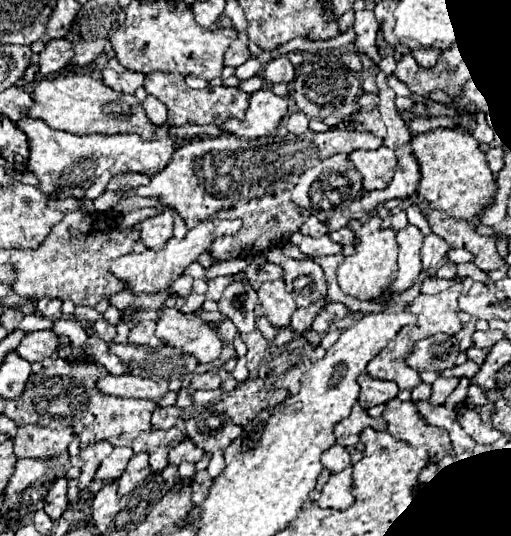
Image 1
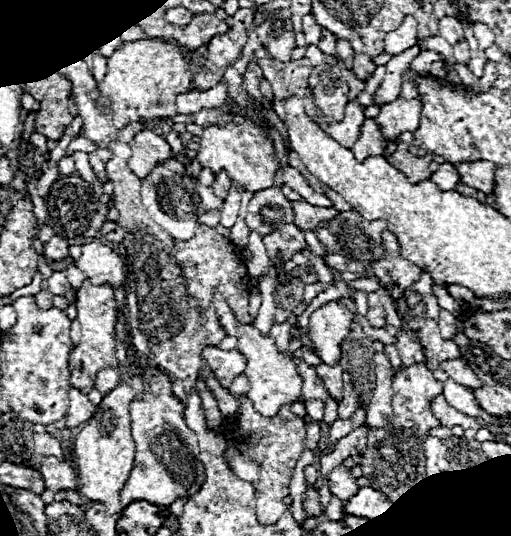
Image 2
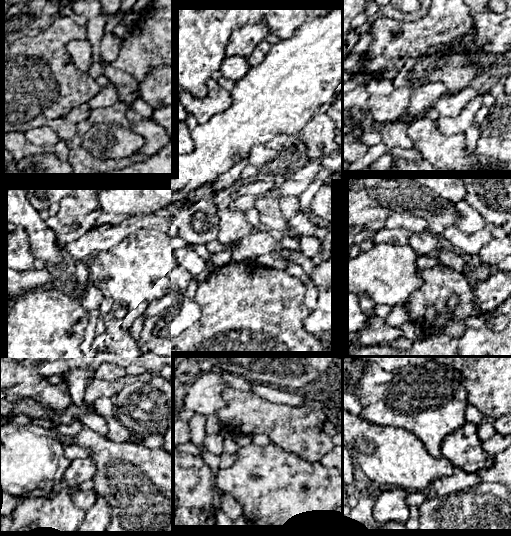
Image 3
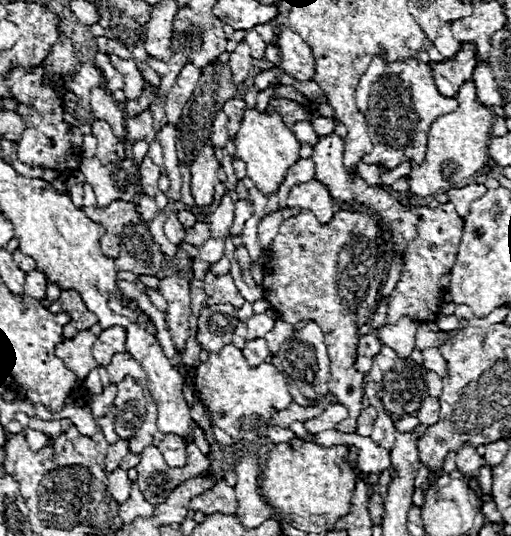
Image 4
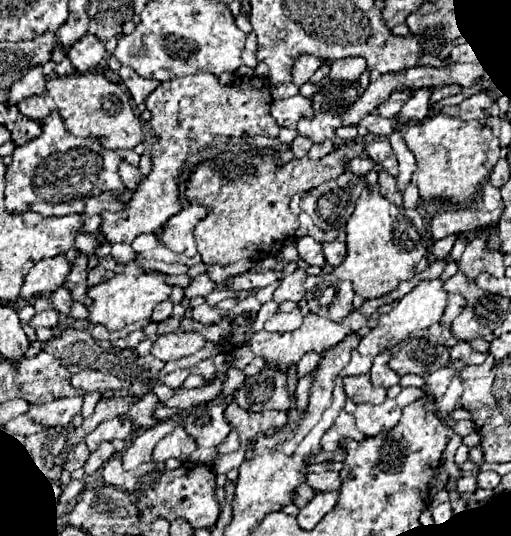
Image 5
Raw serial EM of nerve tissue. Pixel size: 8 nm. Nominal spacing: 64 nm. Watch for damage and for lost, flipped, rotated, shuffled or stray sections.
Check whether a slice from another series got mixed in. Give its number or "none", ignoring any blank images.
none

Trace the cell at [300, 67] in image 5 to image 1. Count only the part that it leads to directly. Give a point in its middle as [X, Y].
[279, 70]

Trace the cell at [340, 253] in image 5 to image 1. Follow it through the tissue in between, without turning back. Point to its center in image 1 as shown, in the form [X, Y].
[344, 237]

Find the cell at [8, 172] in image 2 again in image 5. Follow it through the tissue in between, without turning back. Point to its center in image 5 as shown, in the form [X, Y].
[400, 3]

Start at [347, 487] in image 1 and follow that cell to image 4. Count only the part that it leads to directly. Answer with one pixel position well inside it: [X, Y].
[12, 275]

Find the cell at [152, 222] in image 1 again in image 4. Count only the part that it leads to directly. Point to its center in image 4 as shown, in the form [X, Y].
[313, 195]

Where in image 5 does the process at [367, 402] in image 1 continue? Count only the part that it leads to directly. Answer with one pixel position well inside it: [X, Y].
[359, 389]

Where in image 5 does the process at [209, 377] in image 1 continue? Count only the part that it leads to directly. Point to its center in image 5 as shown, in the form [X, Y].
[183, 397]

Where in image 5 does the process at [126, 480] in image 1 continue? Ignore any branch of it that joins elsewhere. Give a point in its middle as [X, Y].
[140, 450]

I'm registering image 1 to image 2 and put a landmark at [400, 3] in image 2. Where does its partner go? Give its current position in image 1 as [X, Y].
[510, 429]

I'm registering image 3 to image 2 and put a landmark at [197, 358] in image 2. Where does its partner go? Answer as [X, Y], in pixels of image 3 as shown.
[318, 340]

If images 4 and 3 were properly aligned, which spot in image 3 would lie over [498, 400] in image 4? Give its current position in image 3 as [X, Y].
[133, 501]

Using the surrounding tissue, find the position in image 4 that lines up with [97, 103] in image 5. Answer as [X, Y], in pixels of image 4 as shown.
[455, 155]

